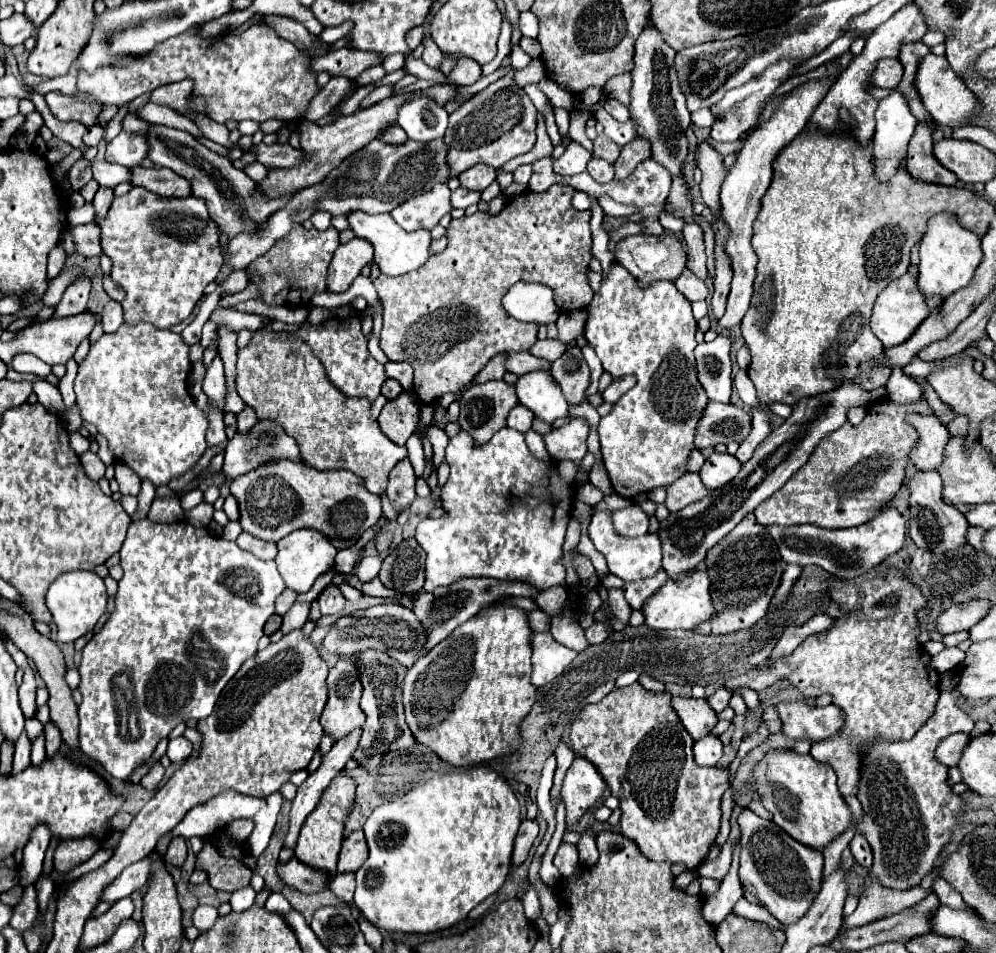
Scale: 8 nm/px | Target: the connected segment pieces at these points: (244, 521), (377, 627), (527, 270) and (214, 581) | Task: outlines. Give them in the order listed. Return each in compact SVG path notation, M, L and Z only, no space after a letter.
M266 462L230 484L230 494L238 500L240 526L248 534L266 542L278 542L298 528L312 528L328 536L338 548L350 548L364 530L382 516L380 498L370 494L362 480L348 470L316 470L304 462Z
M380 604L380 606L366 608L366 610L358 610L352 616L340 618L330 628L330 632L324 640L324 648L328 652L336 652L340 656L350 656L350 654L358 654L366 648L374 648L374 650L386 652L388 656L398 660L402 666L410 668L410 666L414 666L416 660L420 660L426 654L426 650L424 650L426 638L428 638L428 634L424 630L424 626L420 626L420 620L416 618L416 614L412 610L402 608L398 604Z
M554 184L544 192L536 194L528 190L508 200L506 208L496 216L488 212L476 212L472 216L452 220L450 228L446 230L448 246L440 254L432 254L430 260L414 272L396 278L380 274L374 280L384 306L380 348L388 360L412 364L414 392L424 404L432 404L448 392L458 392L486 366L492 356L512 348L532 348L536 342L538 324L514 320L502 306L502 296L516 282L540 282L550 286L560 312L586 308L590 304L594 296L588 284L588 264L592 260L590 212L572 208L572 196L572 186Z
M148 518L144 520L132 520L128 526L128 536L120 548L120 566L124 570L122 580L118 582L118 594L116 594L116 610L110 614L104 628L94 634L94 638L84 646L82 650L82 664L80 664L80 692L84 696L82 704L78 706L80 714L80 750L94 762L98 762L110 776L124 780L130 776L130 772L138 766L142 766L154 752L156 744L166 738L172 728L180 722L188 722L190 718L206 718L224 686L230 682L230 678L240 670L240 666L256 654L256 644L264 636L264 624L274 614L274 602L282 594L284 580L280 578L276 570L274 560L260 560L250 552L244 552L236 546L236 542L228 542L220 536L210 534L208 528L194 528L188 522L174 522L174 524L158 524Z

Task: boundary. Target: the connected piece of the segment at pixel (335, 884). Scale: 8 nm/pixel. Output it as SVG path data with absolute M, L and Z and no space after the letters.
M348 872L348 874L336 874L336 876L332 878L332 882L330 882L328 888L330 888L330 890L332 890L332 892L342 900L342 902L350 904L352 916L357 919L360 912L353 902L355 886L355 873Z

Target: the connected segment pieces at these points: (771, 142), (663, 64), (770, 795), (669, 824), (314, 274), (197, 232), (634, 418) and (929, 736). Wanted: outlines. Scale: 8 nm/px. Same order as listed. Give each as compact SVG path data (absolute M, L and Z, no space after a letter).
M812 80L806 82L798 88L794 88L776 108L776 112L772 114L772 118L760 126L756 132L750 134L750 138L746 140L744 148L740 150L740 156L736 160L736 164L728 170L724 182L722 182L722 190L720 190L720 204L722 204L722 220L728 226L730 234L726 240L726 254L730 258L732 264L732 290L728 296L728 306L726 306L726 314L718 320L718 324L722 328L732 328L736 324L740 324L740 320L744 318L744 314L748 312L750 306L750 298L754 292L754 276L756 276L756 254L750 246L752 240L752 222L758 216L760 210L760 198L764 196L764 192L768 190L770 182L772 182L772 160L778 156L780 148L784 148L788 142L794 140L794 136L806 126L808 118L812 116L814 108L818 106L818 102L826 96L826 92L830 90L832 80Z
M646 26L636 40L634 70L632 70L632 102L630 118L638 124L638 136L644 136L652 144L652 158L660 162L672 174L672 192L668 202L674 206L674 216L692 216L692 204L688 202L686 182L682 176L682 162L688 154L688 140L684 136L690 126L690 112L686 108L686 96L678 86L678 76L674 68L676 52L660 38L660 32L654 26Z
M774 750L754 770L758 794L772 820L800 844L824 850L834 838L848 830L852 812L836 786L832 766L816 762L810 754L796 754L792 750Z
M638 682L626 688L612 690L602 702L588 704L574 720L570 740L574 752L596 766L608 782L612 796L620 800L620 834L638 844L638 850L654 862L684 864L686 870L696 870L708 856L720 830L720 798L728 788L728 770L702 768L694 762L694 740L680 724L670 706L670 692L654 694L644 690Z
M294 226L292 232L282 238L280 242L274 244L274 248L270 252L266 252L264 256L260 256L256 262L252 262L252 266L248 266L248 270L258 270L262 274L262 282L258 284L260 292L262 292L262 300L266 304L304 304L308 306L310 296L314 292L324 292L326 290L326 274L328 274L328 266L332 260L334 250L338 248L338 230L336 228L328 228L324 232L312 228L306 230L304 226Z
M134 186L128 194L124 196L118 196L114 198L108 214L104 218L94 218L96 226L100 228L100 244L102 244L102 250L104 254L108 254L112 258L112 272L110 272L110 278L120 284L124 290L126 290L126 298L122 300L122 308L124 308L124 322L126 324L138 324L138 322L150 322L152 326L156 328L170 328L178 322L182 322L184 318L188 318L194 310L194 306L198 304L198 300L202 298L202 292L204 288L214 282L216 274L220 272L220 266L222 266L222 254L220 254L220 244L218 244L218 230L216 230L216 224L212 222L212 218L208 216L208 210L206 210L206 202L200 200L200 198L194 198L194 196L188 196L188 198L162 198L158 194L152 194L140 186Z
M620 264L610 268L608 278L602 280L600 292L590 304L584 336L588 344L592 344L592 348L596 350L602 368L612 378L634 374L638 380L636 385L612 406L612 410L600 418L598 424L604 466L608 470L614 492L624 498L634 498L642 492L648 494L656 488L668 488L674 480L688 472L686 460L694 450L696 426L708 404L708 396L704 394L704 388L700 386L696 374L694 332L696 320L692 316L690 302L676 290L672 282L654 282L652 286L642 290L638 288L636 278Z
M940 692L936 714L904 742L888 742L876 738L862 750L862 770L856 798L862 804L864 818L856 822L856 834L862 834L872 852L872 876L894 890L910 890L920 886L922 878L936 866L944 846L950 842L958 824L958 814L966 806L962 796L952 792L948 782L948 766L936 760L936 746L954 732L970 734L972 718L956 704L960 694Z

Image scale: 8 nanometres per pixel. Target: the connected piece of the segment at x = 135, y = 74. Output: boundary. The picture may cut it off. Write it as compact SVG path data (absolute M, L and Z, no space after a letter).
M258 24L250 26L240 36L222 34L222 38L200 38L198 28L188 30L188 34L180 34L176 38L168 38L146 60L130 60L124 62L124 66L104 66L96 74L78 74L78 88L84 92L90 92L96 96L102 104L110 106L122 106L134 98L138 98L144 92L152 92L158 86L178 82L184 78L194 78L194 92L204 94L208 100L208 116L214 122L226 122L226 120L256 120L264 122L270 118L280 118L284 122L296 120L308 102L316 96L320 90L316 84L316 74L308 68L310 58L304 58L304 54L288 40L280 38L270 26Z

